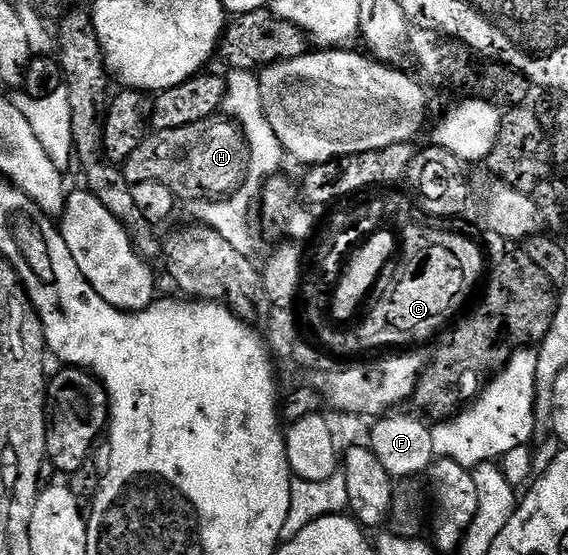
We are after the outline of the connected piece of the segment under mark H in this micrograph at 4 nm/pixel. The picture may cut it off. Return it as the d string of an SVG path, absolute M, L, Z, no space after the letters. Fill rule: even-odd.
M229 118L204 120L204 134L194 148L186 150L180 164L170 158L166 150L166 134L151 131L146 134L136 150L121 165L124 178L131 186L140 182L164 182L179 201L208 199L217 201L231 195L241 185L249 162L249 146L242 129ZM220 119L220 120L218 120ZM184 164L184 166L182 166Z

